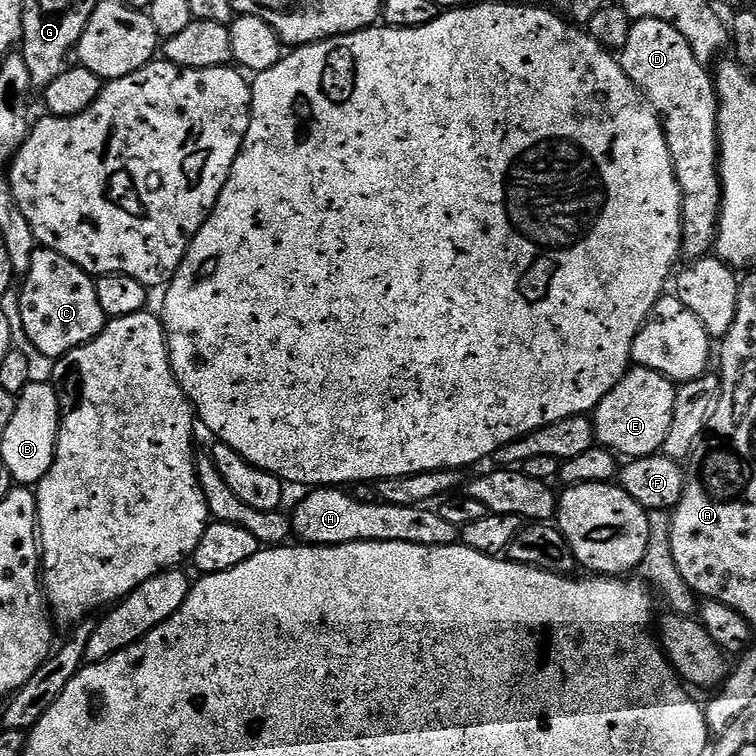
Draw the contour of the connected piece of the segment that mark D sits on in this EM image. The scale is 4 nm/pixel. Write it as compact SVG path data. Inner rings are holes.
M646 18L633 23L630 38L618 59L622 70L636 89L644 95L645 100L660 117L664 126L666 146L678 178L682 194L682 240L680 247L689 261L703 260L716 247L716 233L720 227L720 141L716 134L716 115L720 109L716 98L716 85L709 69L694 58L694 50L674 26L658 18Z

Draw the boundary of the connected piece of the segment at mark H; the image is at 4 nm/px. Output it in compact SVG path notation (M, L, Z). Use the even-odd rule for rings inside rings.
M320 486L290 512L292 536L308 546L353 544L354 542L406 542L418 546L450 546L461 539L462 529L446 522L439 511L428 506L398 506L355 500L347 491L336 486Z

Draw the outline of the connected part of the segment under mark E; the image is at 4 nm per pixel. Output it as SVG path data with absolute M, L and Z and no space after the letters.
M629 367L623 378L602 398L594 413L596 444L624 458L655 456L663 449L674 418L677 385L649 368Z

